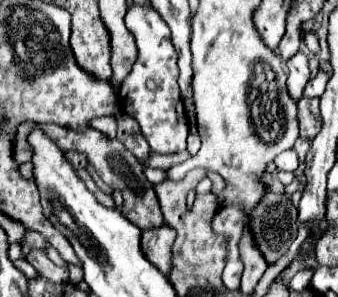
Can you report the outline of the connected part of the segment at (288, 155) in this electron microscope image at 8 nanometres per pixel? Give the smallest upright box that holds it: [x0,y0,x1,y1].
[274,150,300,172]

